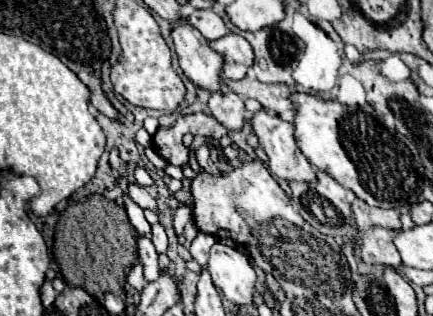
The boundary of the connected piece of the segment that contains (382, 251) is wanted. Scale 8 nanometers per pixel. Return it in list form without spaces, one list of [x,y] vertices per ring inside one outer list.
[[[372,227],[368,231],[362,231],[362,241],[358,245],[358,253],[364,263],[372,265],[390,265],[400,269],[402,261],[400,255],[392,243],[394,231],[384,227]]]

